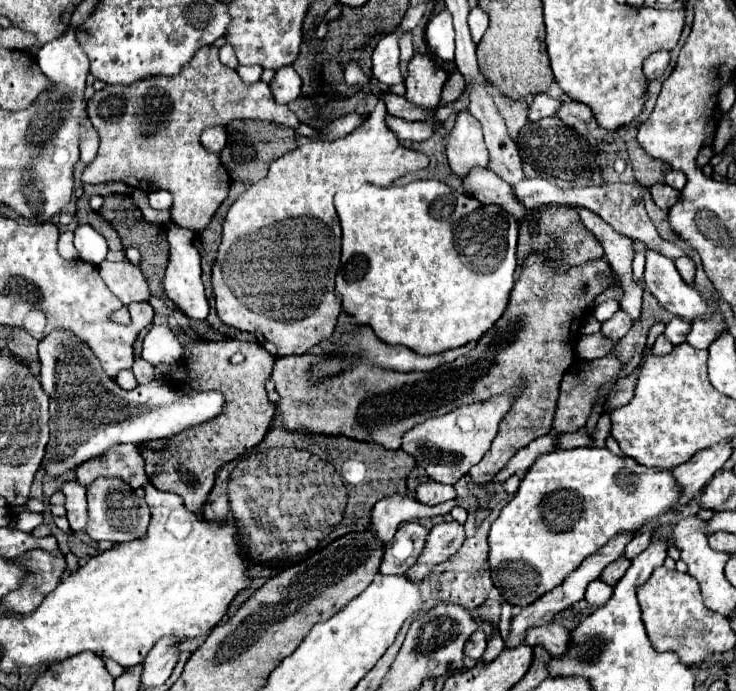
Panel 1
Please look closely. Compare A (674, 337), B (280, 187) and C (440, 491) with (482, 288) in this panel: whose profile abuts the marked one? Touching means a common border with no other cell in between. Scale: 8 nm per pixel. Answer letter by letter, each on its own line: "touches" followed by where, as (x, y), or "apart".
A: apart
B: touches (339, 264)
C: apart

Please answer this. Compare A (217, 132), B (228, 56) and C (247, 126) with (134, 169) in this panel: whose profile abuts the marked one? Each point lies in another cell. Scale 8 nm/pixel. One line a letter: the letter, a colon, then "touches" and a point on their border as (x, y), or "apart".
A: touches (201, 141)
B: touches (223, 63)
C: touches (261, 120)

